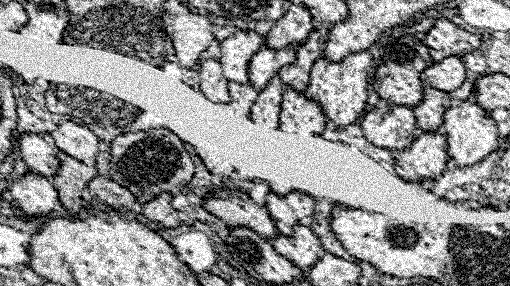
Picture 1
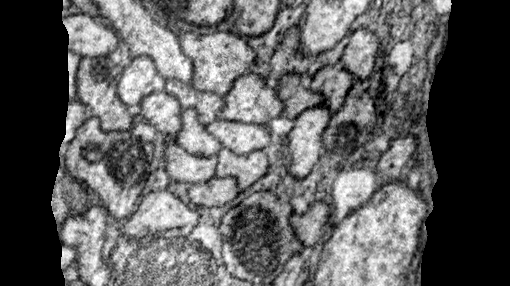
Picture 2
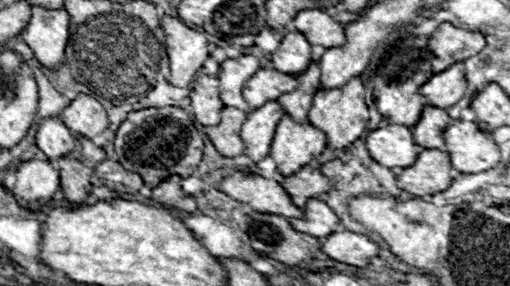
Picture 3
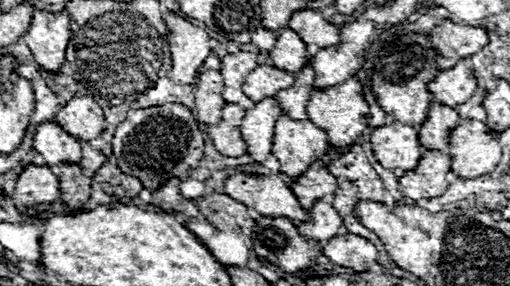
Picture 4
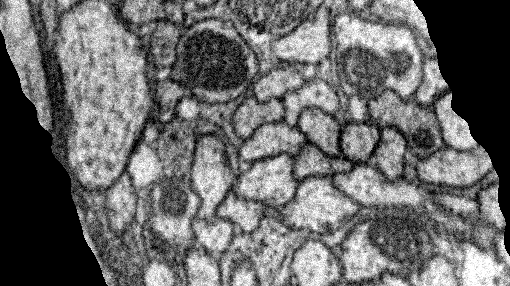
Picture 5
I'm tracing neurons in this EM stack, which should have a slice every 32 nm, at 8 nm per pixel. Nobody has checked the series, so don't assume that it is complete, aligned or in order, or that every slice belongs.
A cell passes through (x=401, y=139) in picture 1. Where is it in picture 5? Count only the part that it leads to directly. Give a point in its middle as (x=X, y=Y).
(x=316, y=268)

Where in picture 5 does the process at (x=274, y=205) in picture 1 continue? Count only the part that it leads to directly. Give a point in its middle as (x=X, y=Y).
(x=246, y=214)

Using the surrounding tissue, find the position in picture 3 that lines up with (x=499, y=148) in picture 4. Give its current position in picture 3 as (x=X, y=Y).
(x=497, y=145)

